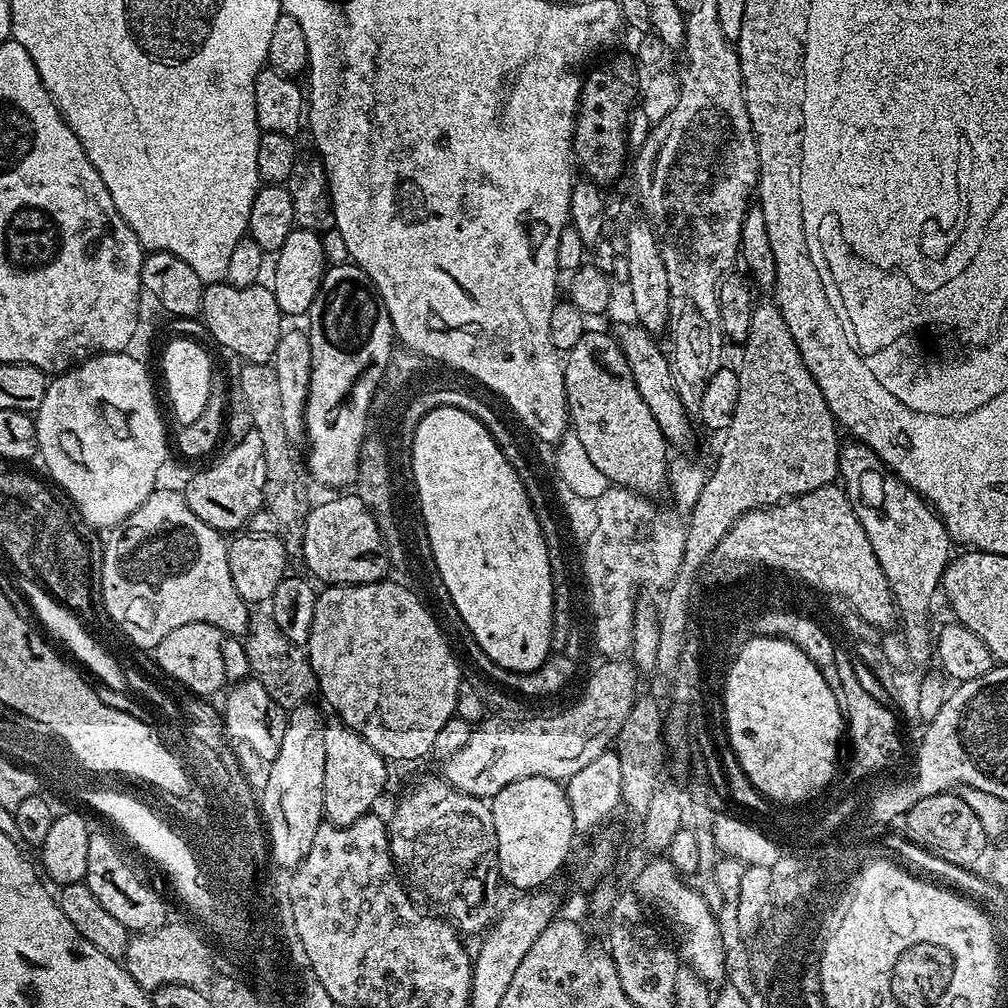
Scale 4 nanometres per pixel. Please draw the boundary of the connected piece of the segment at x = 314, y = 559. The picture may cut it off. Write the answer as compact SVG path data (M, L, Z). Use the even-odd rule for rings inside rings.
M359 493L344 494L309 509L303 528L302 562L313 579L328 586L372 584L383 579L389 571L388 551L376 519L360 500Z

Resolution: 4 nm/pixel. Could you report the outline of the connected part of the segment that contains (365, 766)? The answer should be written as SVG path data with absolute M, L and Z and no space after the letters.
M339 722L327 723L325 781L323 782L323 815L334 825L349 825L367 815L388 782L388 762L352 728Z

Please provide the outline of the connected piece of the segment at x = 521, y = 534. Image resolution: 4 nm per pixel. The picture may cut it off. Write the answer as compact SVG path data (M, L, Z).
M435 408L418 422L416 433L412 444L412 470L416 483L417 498L420 505L420 518L424 522L426 534L429 536L430 548L433 550L435 562L437 562L438 573L441 574L446 590L461 615L462 622L470 630L470 634L477 640L478 646L482 648L486 656L493 660L498 666L502 666L511 672L533 672L538 670L547 662L553 651L553 599L552 590L554 581L551 578L551 566L548 561L547 542L543 538L543 530L539 526L538 518L528 500L527 492L523 483L515 472L515 463L507 460L505 449L492 437L470 413L462 411L461 408Z

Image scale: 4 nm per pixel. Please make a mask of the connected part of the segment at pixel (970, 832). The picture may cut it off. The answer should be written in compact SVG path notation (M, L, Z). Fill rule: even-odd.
M955 791L939 792L914 802L914 806L904 816L905 822L908 839L923 844L928 851L941 856L946 862L951 863L955 859L959 863L970 862L975 856L981 855L984 833L982 822L978 822L978 814L974 814L974 810L970 810L970 806L966 806L966 802L962 802Z

